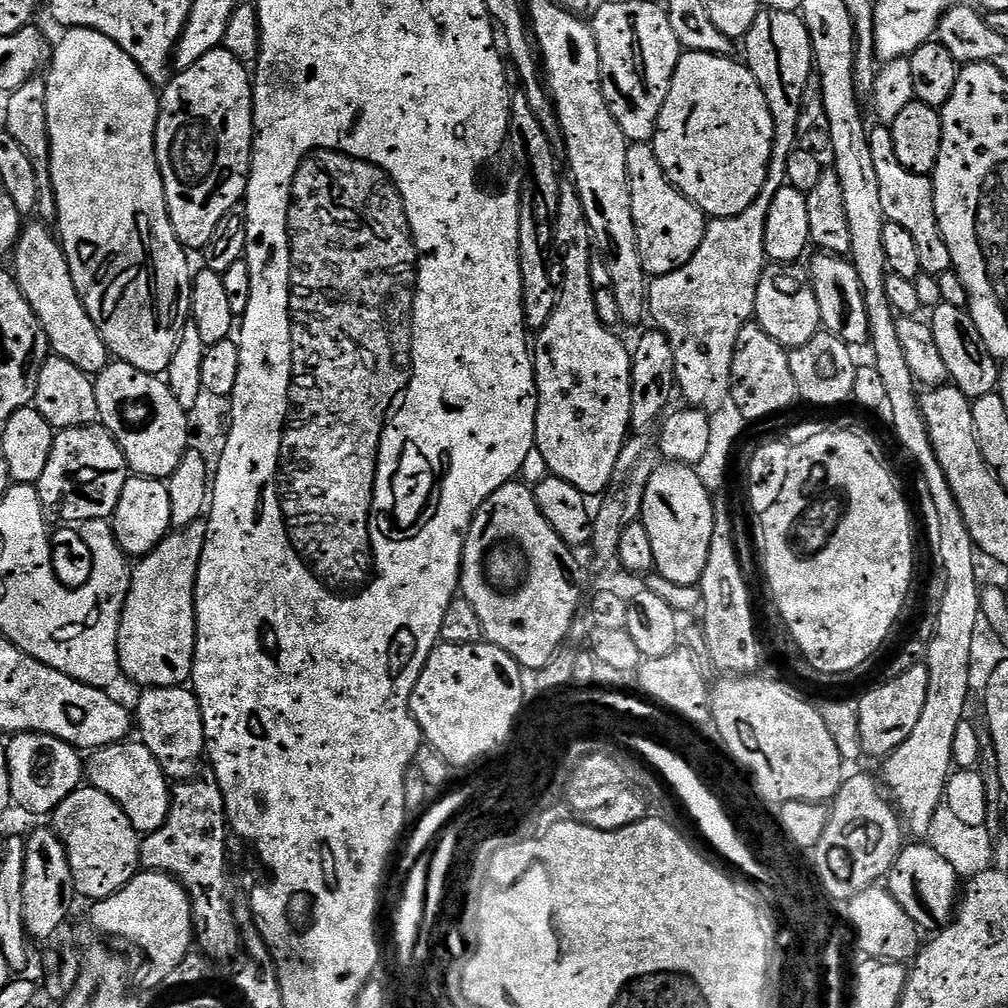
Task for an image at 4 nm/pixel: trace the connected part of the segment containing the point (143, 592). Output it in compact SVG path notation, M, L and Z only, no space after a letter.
M204 516L190 526L169 531L164 541L132 568L132 584L120 616L120 671L139 686L161 688L191 681L196 649L196 575L207 533L208 520Z

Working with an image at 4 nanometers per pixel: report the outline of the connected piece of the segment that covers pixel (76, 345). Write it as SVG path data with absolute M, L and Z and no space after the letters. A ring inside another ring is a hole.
M35 223L29 228L27 225L16 242L14 249L16 284L44 327L49 349L55 355L66 358L66 362L78 366L78 370L99 374L110 363L106 342L74 286L74 278L70 274L70 266L59 235L47 223Z

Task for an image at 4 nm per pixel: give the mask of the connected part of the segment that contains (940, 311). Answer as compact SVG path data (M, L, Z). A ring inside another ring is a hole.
M941 302L931 309L930 316L934 343L938 345L938 351L946 362L948 379L955 388L962 390L962 394L966 394L971 401L997 391L1001 365L990 354L986 342L982 342L982 334L978 334L978 326L974 326L974 318L967 307L959 308Z

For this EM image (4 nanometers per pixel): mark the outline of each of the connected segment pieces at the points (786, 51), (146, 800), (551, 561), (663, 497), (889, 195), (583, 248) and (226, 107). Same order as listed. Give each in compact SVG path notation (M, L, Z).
M773 8L767 10L761 10L758 14L758 18L754 18L754 26L750 26L747 36L742 41L742 47L748 57L746 57L746 63L748 69L754 74L754 78L760 84L760 88L764 91L764 97L768 103L768 109L772 115L772 121L774 122L774 138L772 139L772 157L768 163L768 172L766 182L763 183L762 190L759 191L758 198L754 200L742 212L742 214L728 216L728 217L715 217L711 219L705 227L705 232L702 242L699 244L698 250L695 251L693 258L690 258L690 262L686 266L679 267L678 270L672 271L670 274L660 275L653 277L649 283L648 288L648 302L647 309L649 317L653 318L655 324L653 324L659 331L664 332L667 336L667 340L671 343L671 349L674 351L675 360L675 374L677 389L680 394L687 399L685 400L691 407L701 408L705 412L711 414L720 410L727 405L729 398L731 397L731 379L732 379L732 366L734 350L737 346L738 335L741 334L741 330L747 325L755 315L756 302L757 302L757 290L758 282L761 281L761 276L764 273L768 264L768 259L765 254L765 228L766 228L766 215L770 210L770 202L774 200L774 195L782 187L787 185L788 175L786 174L786 162L790 158L790 154L793 149L797 147L798 133L796 127L798 126L798 120L800 116L802 104L802 92L806 87L807 79L810 78L814 72L814 61L812 59L812 43L810 42L810 34L806 30L804 25L803 15L795 12L783 12L782 10L774 10Z
M111 744L105 748L95 749L89 756L92 757L87 757L86 760L87 783L114 798L114 802L122 806L138 834L153 832L164 825L172 805L170 781L165 776L162 766L158 766L154 754L150 754L150 750L146 750L144 744Z
M509 482L494 490L494 494L482 502L468 527L460 559L459 591L482 621L484 640L506 650L506 654L520 663L521 669L544 668L568 640L568 631L580 604L580 588L572 581L572 571L576 568L572 555L573 549L552 529L550 522L546 522L542 510L538 510L535 491L523 482Z
M664 462L653 470L645 490L642 523L646 526L646 534L650 534L650 546L654 546L654 568L659 576L670 582L678 582L678 586L699 585L706 570L710 538L714 534L712 505L712 494L698 478L695 467Z
M873 127L868 133L868 145L870 154L874 154L874 174L878 174L878 194L882 198L885 221L910 230L910 238L914 238L914 246L918 246L921 273L937 278L943 276L952 268L952 259L938 226L931 179L928 176L915 176L906 170L906 166L902 166L902 162L898 162L891 127Z
M571 182L560 185L558 218L554 225L556 248L564 248L564 280L559 281L558 306L550 314L544 328L534 340L538 414L536 415L536 446L542 452L551 475L570 482L574 490L589 498L599 497L611 484L618 456L632 428L632 352L604 325L596 305L596 284L592 281L594 241L586 222L580 196Z
M223 46L210 50L194 66L177 71L159 93L160 117L156 120L156 161L164 179L164 197L174 234L185 249L207 248L218 222L245 199L252 171L252 81L245 61L234 58Z

